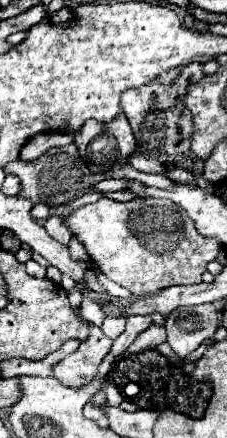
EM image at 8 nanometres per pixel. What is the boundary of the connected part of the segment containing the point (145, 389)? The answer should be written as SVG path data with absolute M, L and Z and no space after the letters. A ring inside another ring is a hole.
M145 350L145 352L129 354L129 356L121 358L115 364L115 368L109 372L107 380L115 382L123 394L125 394L125 388L127 388L129 382L139 386L139 392L135 396L131 396L129 400L137 408L149 408L149 410L155 410L155 412L161 412L161 410L169 408L169 410L177 410L181 414L199 418L199 416L203 416L203 412L207 408L207 400L211 398L209 382L193 380L191 374L183 372L181 366L175 366L171 360L167 360L157 350Z

